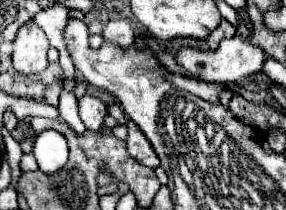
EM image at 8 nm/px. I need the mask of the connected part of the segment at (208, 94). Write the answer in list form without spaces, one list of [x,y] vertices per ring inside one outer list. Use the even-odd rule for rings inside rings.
[[[169,74],[167,78],[177,88],[191,92],[191,94],[195,94],[207,102],[213,102],[213,104],[219,104],[219,94],[225,90],[225,86],[221,86],[221,84],[211,84],[211,82],[203,82],[203,80],[195,80],[195,78],[183,78],[177,74]]]

